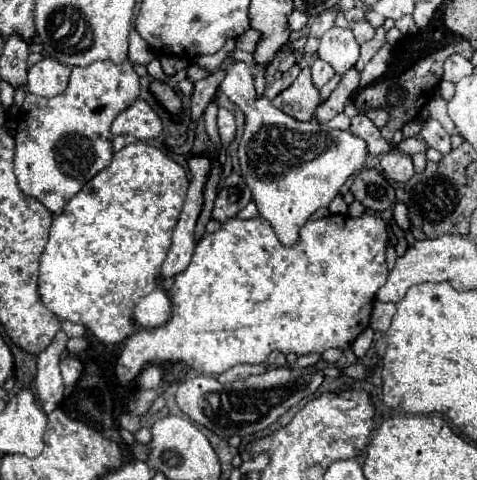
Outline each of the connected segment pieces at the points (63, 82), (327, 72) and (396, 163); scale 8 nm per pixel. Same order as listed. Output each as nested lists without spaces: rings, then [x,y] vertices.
[[[44,58],[42,62],[34,64],[28,70],[28,82],[26,88],[30,94],[36,96],[56,96],[62,94],[68,86],[68,76],[70,76],[70,68],[60,64],[58,60],[52,58]]]
[[[320,58],[312,64],[312,82],[316,88],[322,88],[334,74],[334,68],[328,62],[322,62]]]
[[[388,152],[382,156],[380,166],[384,170],[384,174],[396,182],[408,182],[414,174],[414,166],[408,154],[402,152]]]

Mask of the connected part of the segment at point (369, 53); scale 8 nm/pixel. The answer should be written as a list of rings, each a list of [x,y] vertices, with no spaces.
[[[378,28],[376,30],[376,36],[370,40],[370,42],[366,42],[364,46],[360,46],[360,60],[356,62],[356,70],[358,72],[362,72],[364,70],[364,66],[368,64],[368,60],[376,54],[376,50],[382,46],[386,42],[386,32],[384,32],[384,28]]]

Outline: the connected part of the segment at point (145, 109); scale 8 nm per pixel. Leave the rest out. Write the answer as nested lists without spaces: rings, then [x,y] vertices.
[[[138,98],[130,108],[126,108],[118,118],[112,122],[112,134],[132,134],[138,140],[152,140],[162,132],[162,122],[154,108]]]

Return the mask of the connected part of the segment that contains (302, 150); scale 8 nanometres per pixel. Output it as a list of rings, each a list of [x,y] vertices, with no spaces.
[[[236,62],[228,68],[220,90],[246,116],[238,158],[242,176],[252,190],[252,200],[256,202],[260,216],[272,224],[278,240],[292,246],[298,240],[300,226],[318,208],[328,206],[340,192],[342,184],[366,166],[366,142],[348,130],[334,130],[316,120],[300,122],[274,108],[266,96],[256,94],[254,70],[244,62]]]

